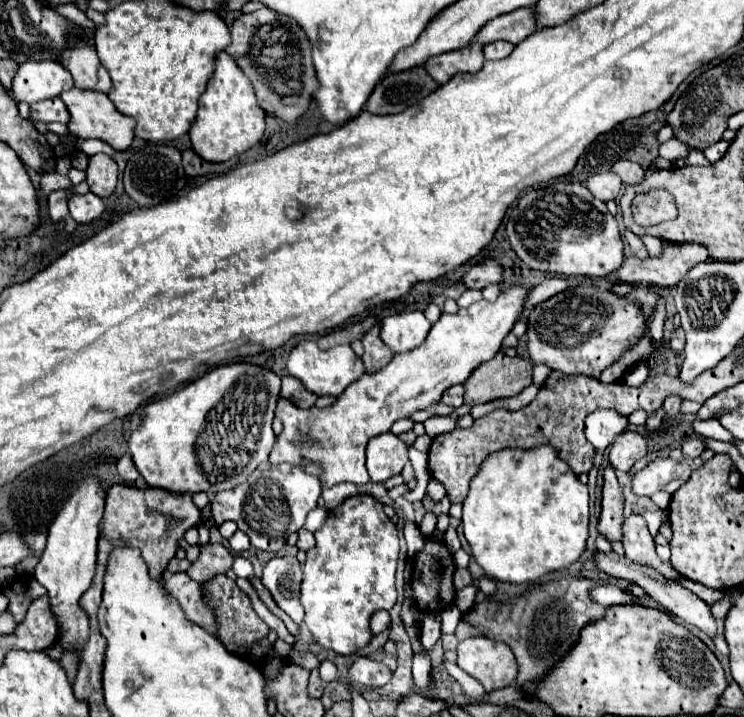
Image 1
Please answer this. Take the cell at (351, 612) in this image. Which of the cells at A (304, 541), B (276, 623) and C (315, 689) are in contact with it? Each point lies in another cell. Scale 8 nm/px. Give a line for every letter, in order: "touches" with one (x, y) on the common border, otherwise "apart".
A: touches (314, 544)
B: apart
C: apart

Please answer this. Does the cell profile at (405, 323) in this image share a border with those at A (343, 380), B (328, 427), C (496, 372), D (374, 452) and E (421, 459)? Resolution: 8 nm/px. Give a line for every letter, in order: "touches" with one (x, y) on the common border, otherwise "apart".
A: apart
B: touches (418, 346)
C: apart
D: apart
E: apart

